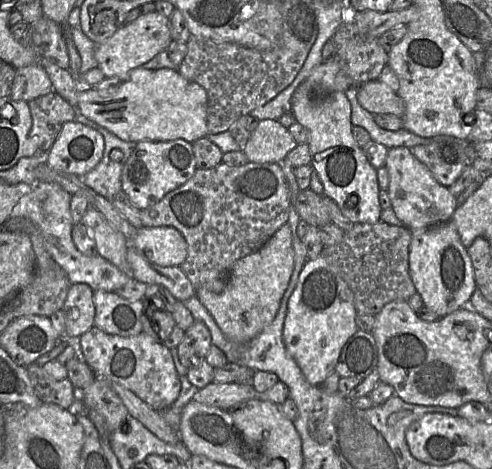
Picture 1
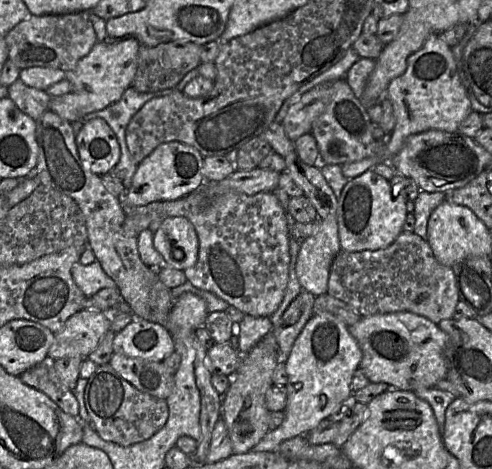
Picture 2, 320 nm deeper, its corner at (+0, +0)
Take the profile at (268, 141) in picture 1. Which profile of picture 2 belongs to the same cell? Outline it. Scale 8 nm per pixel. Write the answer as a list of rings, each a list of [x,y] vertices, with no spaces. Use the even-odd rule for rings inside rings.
[[[438,34],[429,35],[423,46],[407,58],[405,72],[389,83],[385,96],[390,100],[395,114],[395,126],[390,134],[390,140],[381,155],[341,165],[343,175],[349,180],[380,163],[388,163],[399,153],[410,135],[429,130],[458,132],[460,124],[472,111],[451,48]]]

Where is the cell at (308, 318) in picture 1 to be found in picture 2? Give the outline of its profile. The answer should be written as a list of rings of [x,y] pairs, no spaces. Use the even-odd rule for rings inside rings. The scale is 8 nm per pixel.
[[[331,313],[313,314],[295,340],[291,352],[285,361],[287,371],[287,404],[282,424],[273,431],[268,431],[253,447],[253,452],[278,452],[280,445],[291,438],[307,435],[323,419],[329,418],[352,395],[351,381],[354,372],[362,360],[362,350],[350,334],[348,326]]]

